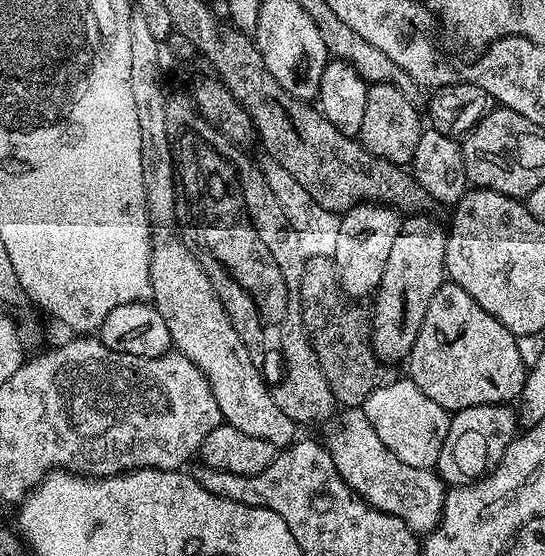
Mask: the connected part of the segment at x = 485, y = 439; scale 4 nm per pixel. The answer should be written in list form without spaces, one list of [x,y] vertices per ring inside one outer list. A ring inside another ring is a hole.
[[[473,405],[457,410],[450,418],[448,435],[438,456],[436,471],[449,486],[466,485],[486,476],[498,465],[516,436],[517,412],[509,405]]]

